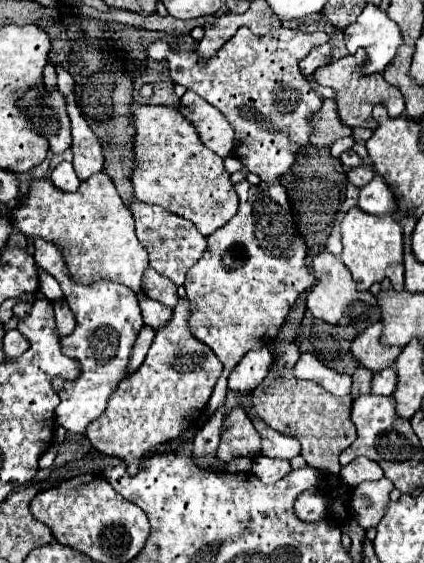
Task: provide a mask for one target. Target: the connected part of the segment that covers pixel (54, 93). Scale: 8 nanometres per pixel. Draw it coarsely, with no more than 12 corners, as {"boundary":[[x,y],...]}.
{"boundary":[[29,88],[17,104],[53,154],[69,148],[59,88]]}

